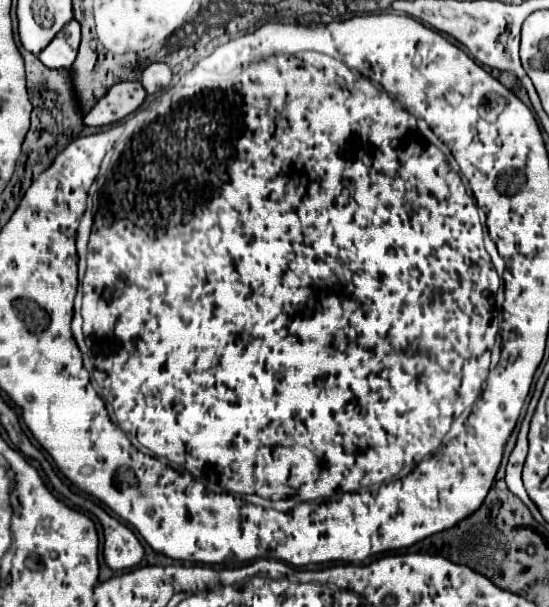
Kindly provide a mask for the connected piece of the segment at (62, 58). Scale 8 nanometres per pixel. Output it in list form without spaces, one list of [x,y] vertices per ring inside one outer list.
[[[73,19],[69,21],[69,25],[65,25],[65,29],[61,29],[61,33],[57,33],[57,37],[53,37],[53,41],[49,41],[49,45],[37,57],[43,65],[51,69],[59,67],[69,69],[71,63],[75,61],[79,39],[81,39],[79,23]]]

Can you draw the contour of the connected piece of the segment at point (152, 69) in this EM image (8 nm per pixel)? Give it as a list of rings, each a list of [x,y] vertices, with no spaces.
[[[151,63],[141,75],[141,85],[149,95],[167,87],[169,81],[171,81],[171,69],[165,63]]]

